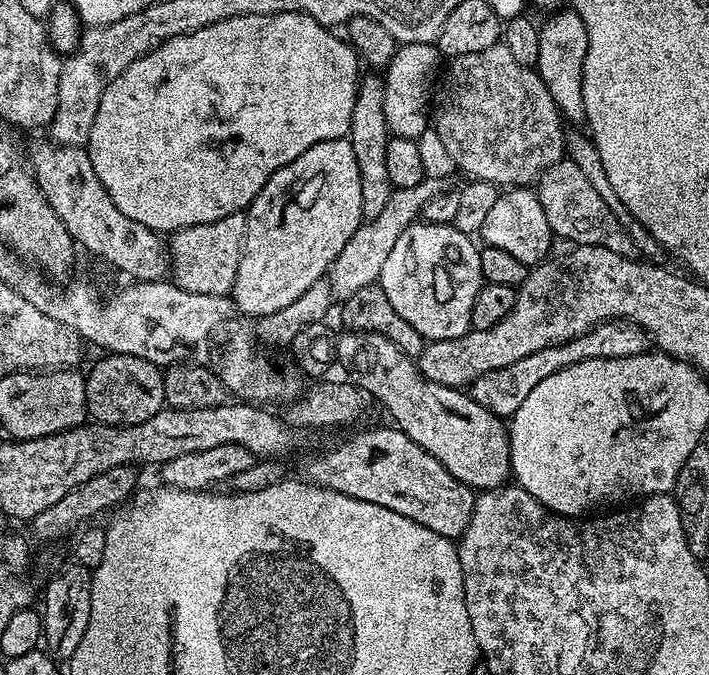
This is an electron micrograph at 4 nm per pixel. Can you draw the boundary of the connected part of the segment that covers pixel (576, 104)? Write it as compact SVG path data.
M570 6L549 16L552 17L545 24L539 25L538 62L535 71L546 84L563 119L569 125L583 125L586 121L586 102L582 102L582 66L586 62L588 49L586 22L582 22L582 18Z

